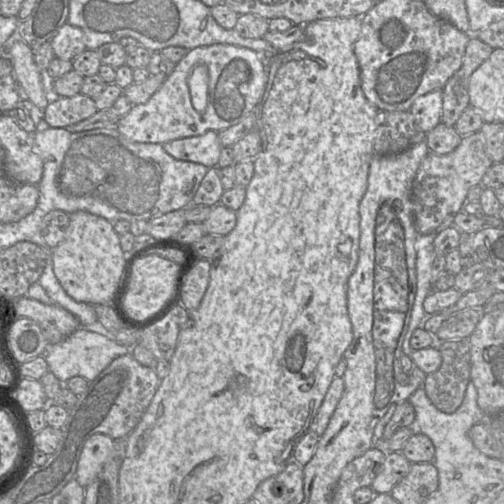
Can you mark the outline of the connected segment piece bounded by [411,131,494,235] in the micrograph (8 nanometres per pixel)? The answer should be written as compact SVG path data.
M481 131L463 136L455 150L445 155L430 152L422 161L413 181L412 216L418 234L433 232L447 216L462 211L469 190L480 185L486 171L494 164L485 147Z

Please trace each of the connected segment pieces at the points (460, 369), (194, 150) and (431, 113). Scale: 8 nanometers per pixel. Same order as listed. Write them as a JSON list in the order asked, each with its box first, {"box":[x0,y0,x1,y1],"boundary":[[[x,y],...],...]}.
[{"box":[423,337,470,414],"boundary":[[[469,337],[437,341],[442,363],[438,370],[427,374],[423,388],[429,400],[440,411],[451,414],[462,404],[470,382]]]},{"box":[163,131,222,168],"boundary":[[[216,131],[176,139],[163,145],[164,150],[178,160],[200,163],[207,168],[218,167],[222,145]]]},{"box":[410,89,443,133],"boundary":[[[443,89],[433,90],[418,97],[410,108],[415,124],[425,133],[441,122]]]}]

